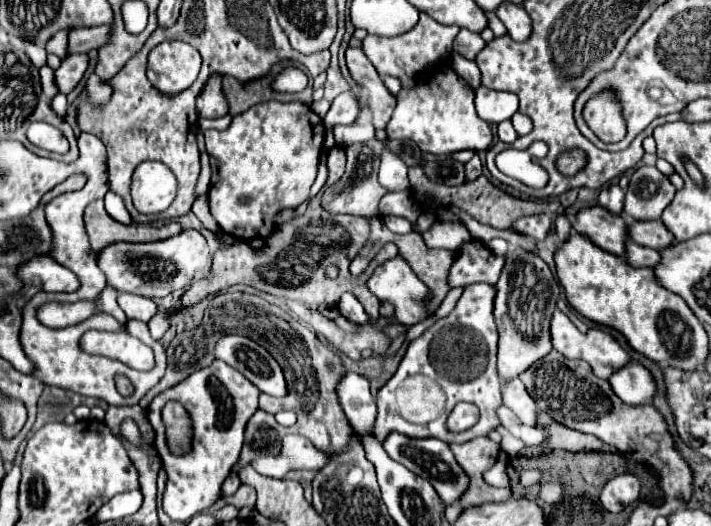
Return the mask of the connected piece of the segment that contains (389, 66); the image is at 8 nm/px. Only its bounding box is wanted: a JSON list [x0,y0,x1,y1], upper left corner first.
[363,12,461,88]

